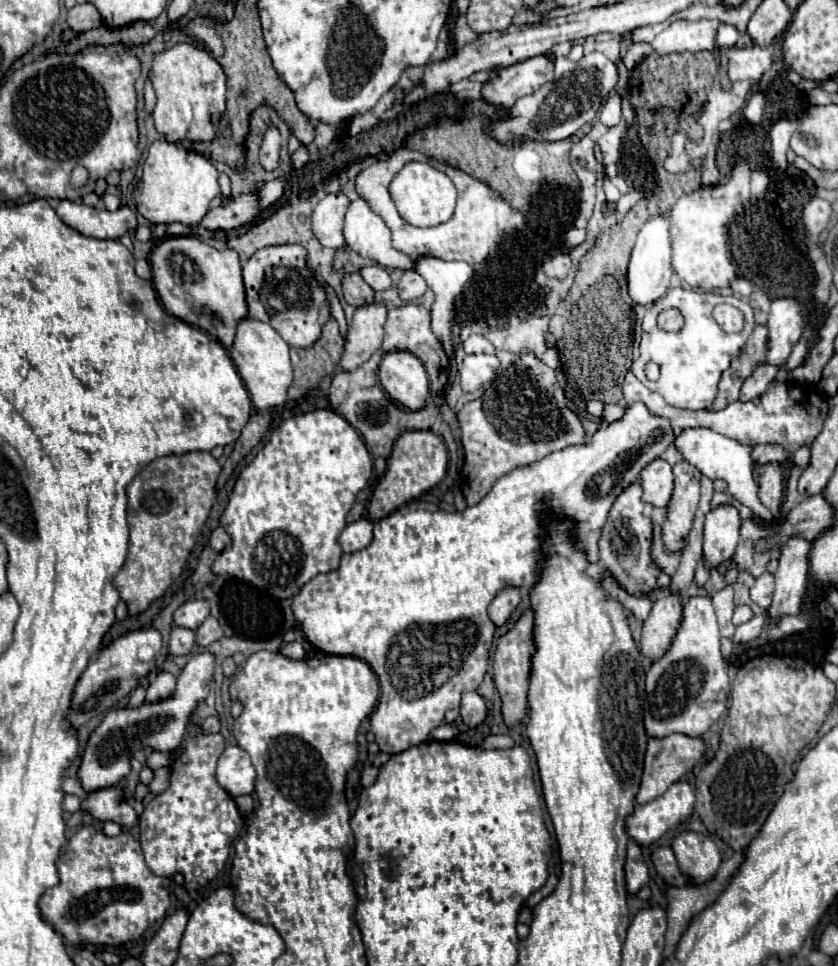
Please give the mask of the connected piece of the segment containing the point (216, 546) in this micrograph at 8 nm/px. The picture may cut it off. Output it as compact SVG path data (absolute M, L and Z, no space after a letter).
M216 527L216 529L212 531L212 535L210 535L210 547L212 547L216 553L220 553L228 543L230 543L228 533L226 533L222 527Z

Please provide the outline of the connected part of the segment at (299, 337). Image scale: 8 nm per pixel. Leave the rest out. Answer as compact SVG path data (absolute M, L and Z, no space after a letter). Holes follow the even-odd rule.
M278 245L258 249L244 265L246 301L250 319L274 327L290 347L310 347L318 341L324 323L330 319L330 303L324 285L318 283L306 265L306 249L302 245ZM288 287L288 289L286 289ZM322 311L322 327L320 327Z

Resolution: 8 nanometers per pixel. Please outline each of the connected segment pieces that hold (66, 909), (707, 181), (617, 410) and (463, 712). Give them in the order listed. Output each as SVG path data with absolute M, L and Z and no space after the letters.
M82 825L76 835L68 841L66 855L58 861L60 885L48 889L40 899L42 915L56 927L56 931L72 945L120 945L130 939L140 937L152 923L166 915L170 905L168 879L154 875L144 861L140 843L128 833L122 831L118 837L106 837L94 827Z
M708 156L704 160L703 166L700 169L702 173L701 186L713 186L718 183L720 173L714 159L713 156Z
M606 404L604 406L604 411L601 416L601 419L608 423L612 423L612 421L616 421L622 417L624 414L624 408L617 404Z
M464 693L462 705L460 705L460 717L466 727L482 725L486 717L486 701L476 693Z

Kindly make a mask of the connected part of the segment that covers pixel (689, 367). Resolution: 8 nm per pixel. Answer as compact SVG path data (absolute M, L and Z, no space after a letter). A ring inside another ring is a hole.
M670 289L664 297L660 297L648 311L642 321L642 343L640 343L640 357L632 363L632 373L654 393L660 393L664 401L672 407L680 409L706 409L712 405L716 391L718 391L718 381L722 371L730 365L732 357L738 355L740 347L744 345L748 331L754 329L754 319L752 319L752 307L738 299L738 297L722 297L716 293L700 293L694 289ZM716 303L730 303L736 309L742 311L744 315L744 329L740 333L726 333L718 327L718 323L712 317L712 309ZM676 307L684 315L684 327L678 333L666 333L656 327L656 317L662 309ZM646 361L656 361L660 365L660 379L656 383L648 381L644 375L644 363Z

